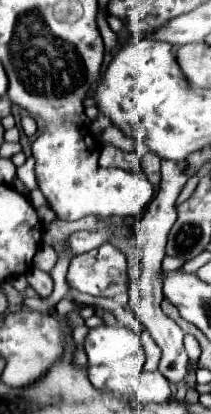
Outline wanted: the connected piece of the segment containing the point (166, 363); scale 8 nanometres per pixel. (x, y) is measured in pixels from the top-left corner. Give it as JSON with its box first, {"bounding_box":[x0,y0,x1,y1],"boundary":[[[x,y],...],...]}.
{"bounding_box":[128,160,190,382],"boundary":[[[162,160],[162,182],[158,186],[158,194],[154,196],[154,200],[150,202],[150,210],[146,208],[146,212],[142,214],[142,218],[136,224],[136,232],[132,236],[132,246],[138,248],[140,252],[140,268],[136,272],[136,278],[132,278],[128,282],[128,308],[134,316],[144,324],[146,330],[150,330],[152,338],[158,342],[158,346],[162,348],[162,360],[160,360],[160,372],[168,378],[168,382],[180,382],[184,380],[186,372],[188,372],[188,356],[182,344],[182,330],[160,310],[160,302],[162,302],[162,258],[164,258],[164,248],[168,242],[168,234],[176,222],[176,200],[184,188],[184,184],[188,182],[190,172],[184,170],[184,162],[166,162]]]}

